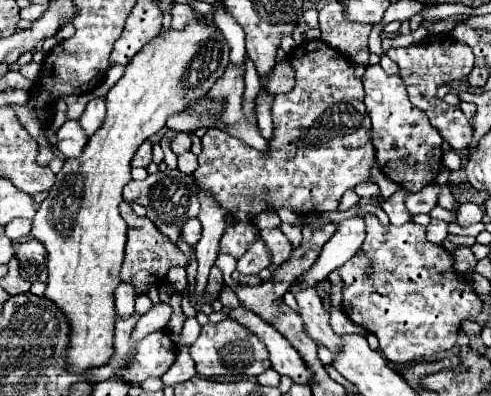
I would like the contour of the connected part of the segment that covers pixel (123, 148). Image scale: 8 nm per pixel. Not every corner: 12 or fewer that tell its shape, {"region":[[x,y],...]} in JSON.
{"region":[[215,24],[165,30],[33,218],[65,368],[113,356],[137,148],[229,64]]}

